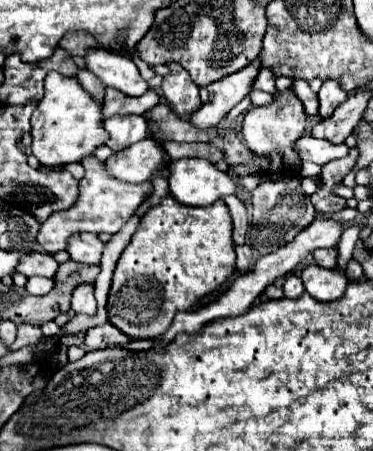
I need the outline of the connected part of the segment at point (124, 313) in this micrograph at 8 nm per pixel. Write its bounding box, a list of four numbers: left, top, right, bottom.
[107,194,235,338]

